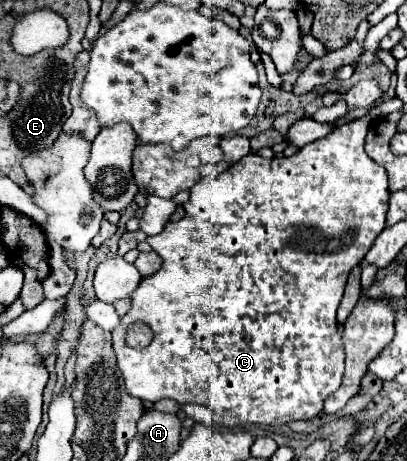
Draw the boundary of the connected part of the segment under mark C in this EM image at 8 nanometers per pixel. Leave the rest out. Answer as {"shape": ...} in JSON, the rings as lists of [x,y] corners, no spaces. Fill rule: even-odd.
{"shape":[[[374,107],[368,110],[366,117],[346,123],[342,127],[336,127],[330,135],[314,143],[308,143],[292,157],[262,159],[250,153],[248,157],[244,157],[244,161],[238,161],[236,165],[226,169],[222,175],[218,175],[214,189],[208,189],[208,179],[198,181],[190,189],[188,203],[184,203],[186,215],[180,221],[166,223],[160,235],[146,239],[150,247],[162,257],[162,267],[154,275],[144,277],[140,285],[134,289],[134,293],[130,293],[130,301],[132,301],[130,311],[124,317],[120,317],[120,325],[112,331],[118,367],[124,375],[126,389],[128,393],[132,393],[132,397],[138,397],[150,403],[156,403],[160,399],[174,399],[180,405],[202,403],[212,409],[214,423],[224,425],[224,427],[236,427],[236,425],[246,425],[246,423],[286,425],[298,419],[312,419],[322,411],[324,399],[340,387],[342,373],[344,373],[344,351],[342,351],[336,311],[344,293],[346,279],[350,271],[362,263],[376,235],[386,227],[386,211],[388,211],[388,197],[390,197],[388,175],[386,175],[386,169],[380,167],[376,161],[372,161],[364,151],[364,137],[370,127],[372,109]],[[138,321],[150,325],[154,331],[152,343],[144,349],[132,349],[124,343],[128,325],[138,323]]]}

